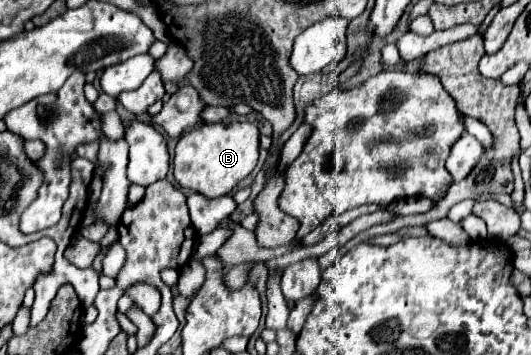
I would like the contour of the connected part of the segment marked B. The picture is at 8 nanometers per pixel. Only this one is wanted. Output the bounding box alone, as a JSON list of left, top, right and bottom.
[172,123,260,199]

